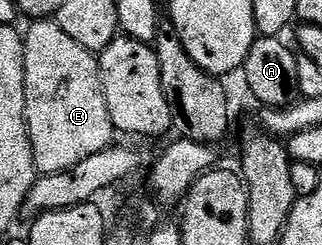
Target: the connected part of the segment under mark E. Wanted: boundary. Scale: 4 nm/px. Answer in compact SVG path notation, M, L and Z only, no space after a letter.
M52 18L28 24L29 32L23 35L25 45L25 120L29 140L33 146L33 163L41 175L50 175L71 169L79 161L87 161L95 153L107 149L114 142L113 122L107 113L107 101L101 88L101 70L97 67L98 56L83 49L79 41L63 33Z

